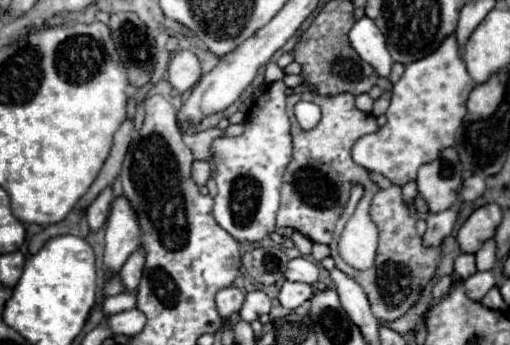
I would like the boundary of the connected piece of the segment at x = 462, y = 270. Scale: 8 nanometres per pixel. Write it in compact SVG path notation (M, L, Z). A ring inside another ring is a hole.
M460 254L454 262L454 272L466 280L468 276L472 276L476 272L476 264L474 264L474 256L472 254Z

